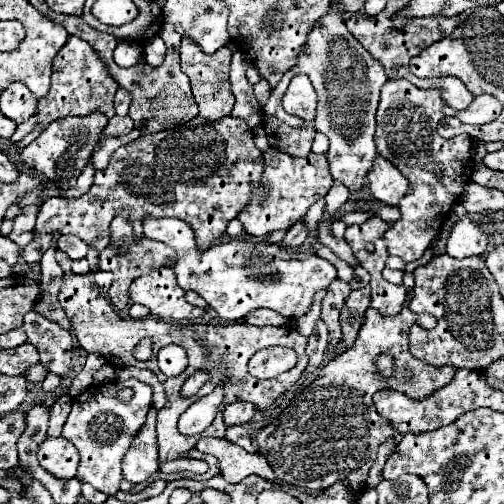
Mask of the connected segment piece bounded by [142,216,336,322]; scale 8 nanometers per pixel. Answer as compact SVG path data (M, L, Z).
M144 216L142 226L148 240L174 246L178 254L174 270L178 286L198 292L224 320L240 322L254 308L270 308L286 318L300 318L308 312L316 290L326 288L336 278L336 268L312 252L282 252L280 244L266 246L262 242L254 244L246 240L216 244L206 252L198 252L194 244L194 232L190 232L190 226L182 224L178 218Z

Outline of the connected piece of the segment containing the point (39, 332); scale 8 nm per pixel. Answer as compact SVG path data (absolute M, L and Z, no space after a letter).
M30 310L24 316L24 330L28 342L32 342L40 354L40 362L46 364L52 372L64 376L72 362L72 334L62 330L58 324L46 320L42 314Z

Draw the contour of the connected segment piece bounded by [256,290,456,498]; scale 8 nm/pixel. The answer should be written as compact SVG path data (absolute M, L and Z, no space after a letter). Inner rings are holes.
M410 290L402 312L396 316L382 316L378 310L370 308L366 312L366 322L360 328L356 344L330 360L322 368L320 378L316 378L310 388L304 388L300 394L296 394L296 398L288 404L276 422L258 432L256 444L260 454L268 460L282 482L302 490L324 492L334 482L346 480L352 494L358 498L368 488L366 478L376 460L378 446L394 434L389 421L378 414L374 406L374 392L382 388L400 390L412 400L424 400L452 382L456 374L454 366L430 366L414 358L408 348L410 326L418 324L422 328L434 328L436 324L432 316L418 316L408 308L412 296L414 292ZM378 354L390 354L394 360L390 380L376 376Z

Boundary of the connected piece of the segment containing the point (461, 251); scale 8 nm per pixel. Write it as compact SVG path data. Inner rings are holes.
M460 202L454 204L451 214L458 218L458 222L452 228L452 234L446 244L448 254L458 260L468 258L468 256L482 256L488 246L488 238L486 238L484 230L468 216Z

